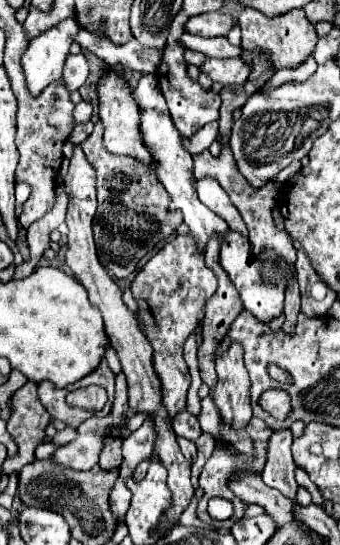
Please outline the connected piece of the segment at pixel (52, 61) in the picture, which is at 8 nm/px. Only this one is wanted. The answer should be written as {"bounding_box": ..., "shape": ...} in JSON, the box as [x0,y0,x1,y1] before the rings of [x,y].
{"bounding_box":[21,18,79,96],"shape":[[[75,18],[59,22],[55,28],[37,36],[21,56],[25,86],[31,96],[39,96],[45,86],[61,78],[61,68],[69,54],[79,24]]]}

